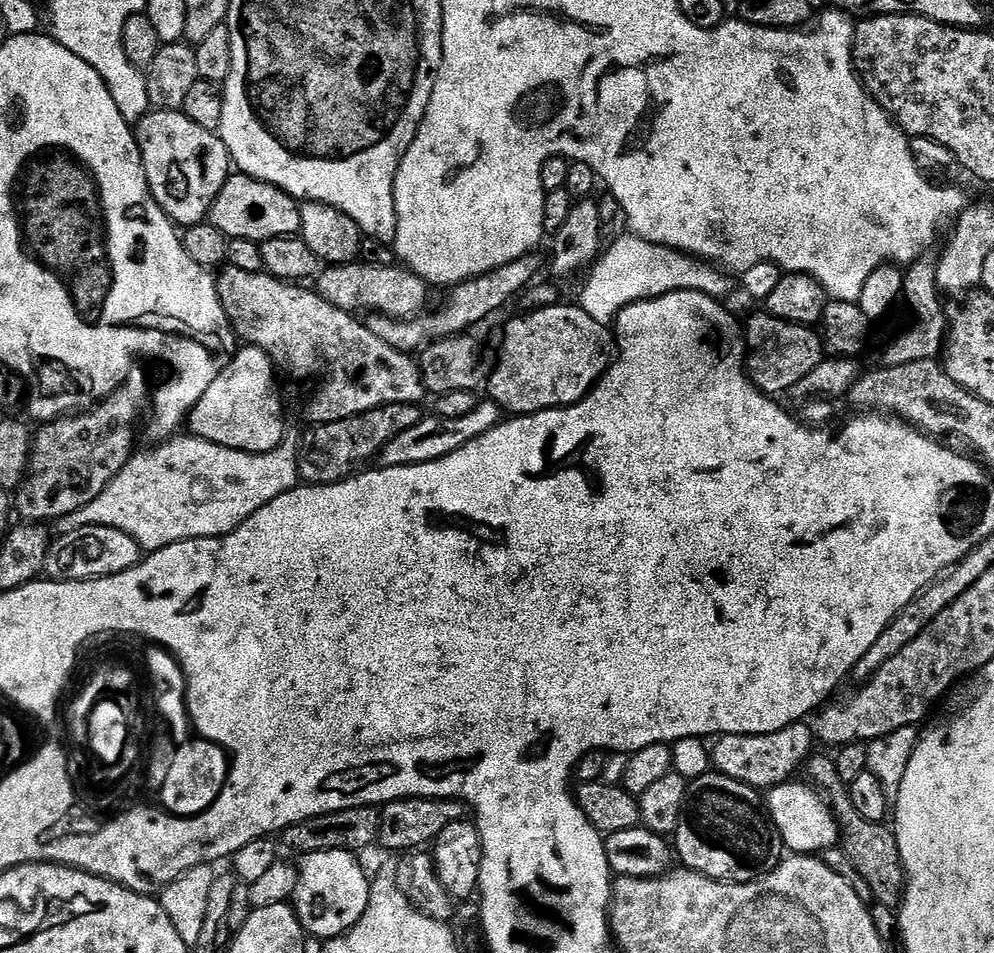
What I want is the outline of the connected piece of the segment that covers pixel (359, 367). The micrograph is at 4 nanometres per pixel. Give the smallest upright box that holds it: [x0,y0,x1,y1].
[216,268,426,425]

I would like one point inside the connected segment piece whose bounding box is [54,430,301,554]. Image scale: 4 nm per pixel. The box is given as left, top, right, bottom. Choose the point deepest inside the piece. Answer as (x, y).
(187, 488)

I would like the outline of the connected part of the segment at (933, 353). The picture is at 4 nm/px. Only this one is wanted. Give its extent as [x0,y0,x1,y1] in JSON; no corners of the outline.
[883,254,946,367]

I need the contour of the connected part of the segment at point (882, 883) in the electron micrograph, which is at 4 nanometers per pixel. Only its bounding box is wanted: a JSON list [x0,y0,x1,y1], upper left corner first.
[804,755,904,909]

